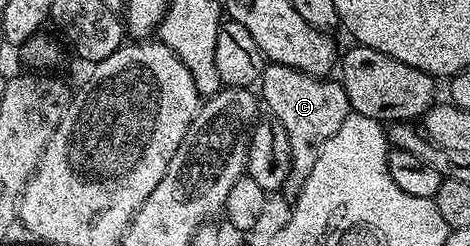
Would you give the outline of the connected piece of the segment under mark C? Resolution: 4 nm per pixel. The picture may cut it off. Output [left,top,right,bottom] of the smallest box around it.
[257,63,352,195]

